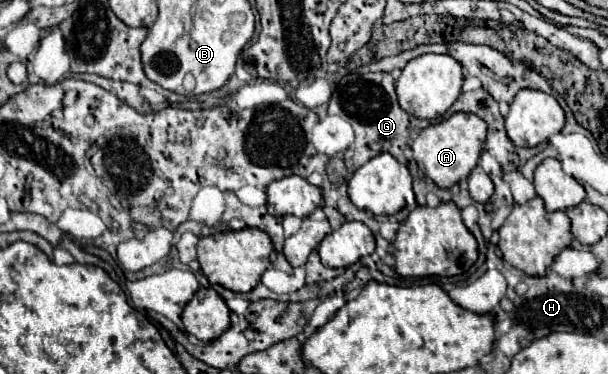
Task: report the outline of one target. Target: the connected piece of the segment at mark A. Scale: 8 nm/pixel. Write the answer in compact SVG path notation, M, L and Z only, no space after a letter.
M452 114L446 120L440 120L438 124L432 124L424 128L418 138L412 142L414 160L418 168L440 188L450 188L452 184L464 180L472 168L478 164L482 144L486 138L486 122L478 118L476 114Z

